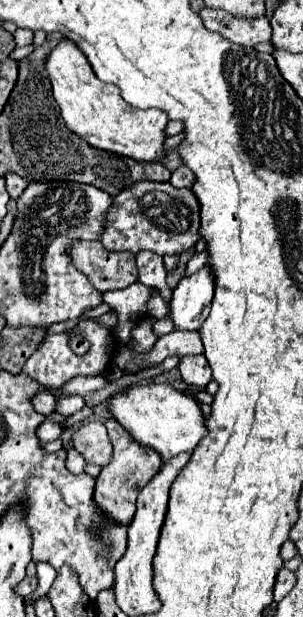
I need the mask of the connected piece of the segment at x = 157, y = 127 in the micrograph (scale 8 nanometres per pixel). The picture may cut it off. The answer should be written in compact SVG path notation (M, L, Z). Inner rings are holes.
M60 41L48 57L46 57L46 73L52 83L54 99L60 107L62 119L68 127L68 131L76 133L80 139L84 139L88 145L104 151L112 151L118 155L132 157L136 161L154 161L160 159L164 149L162 141L164 127L168 123L168 117L160 109L136 109L128 105L120 97L120 89L116 85L102 83L92 67L88 65L88 59L78 49L74 41Z

